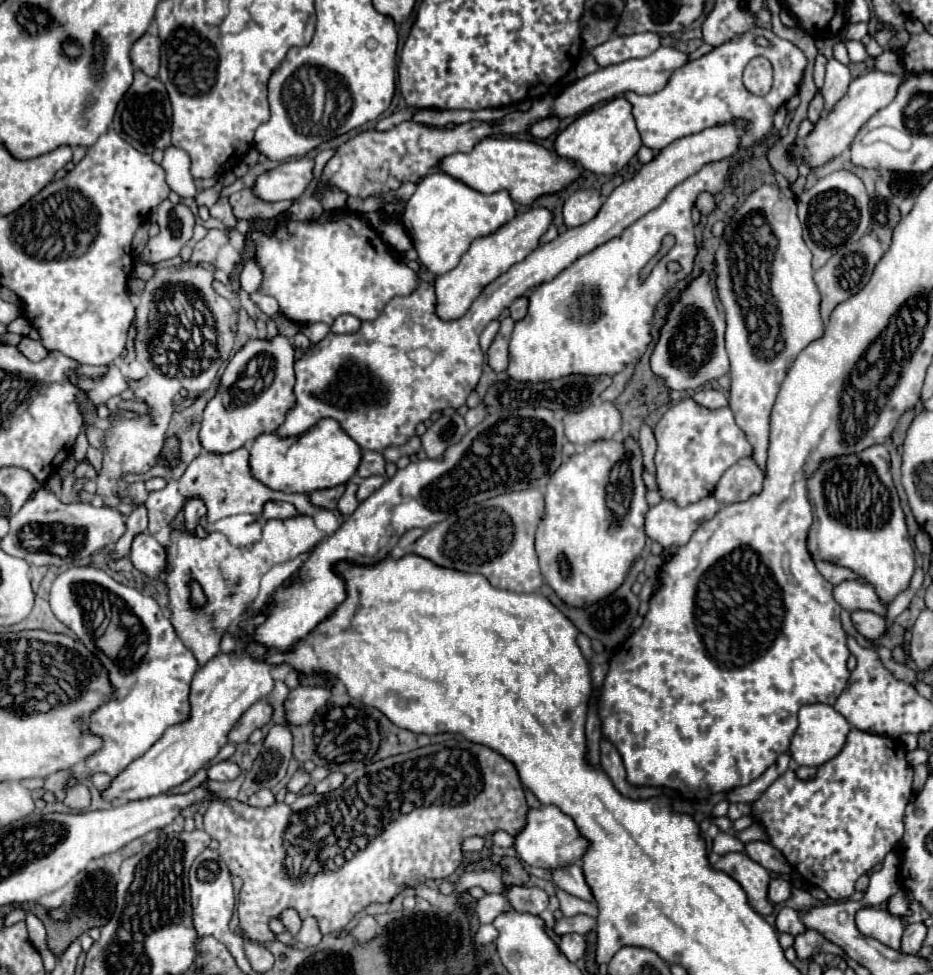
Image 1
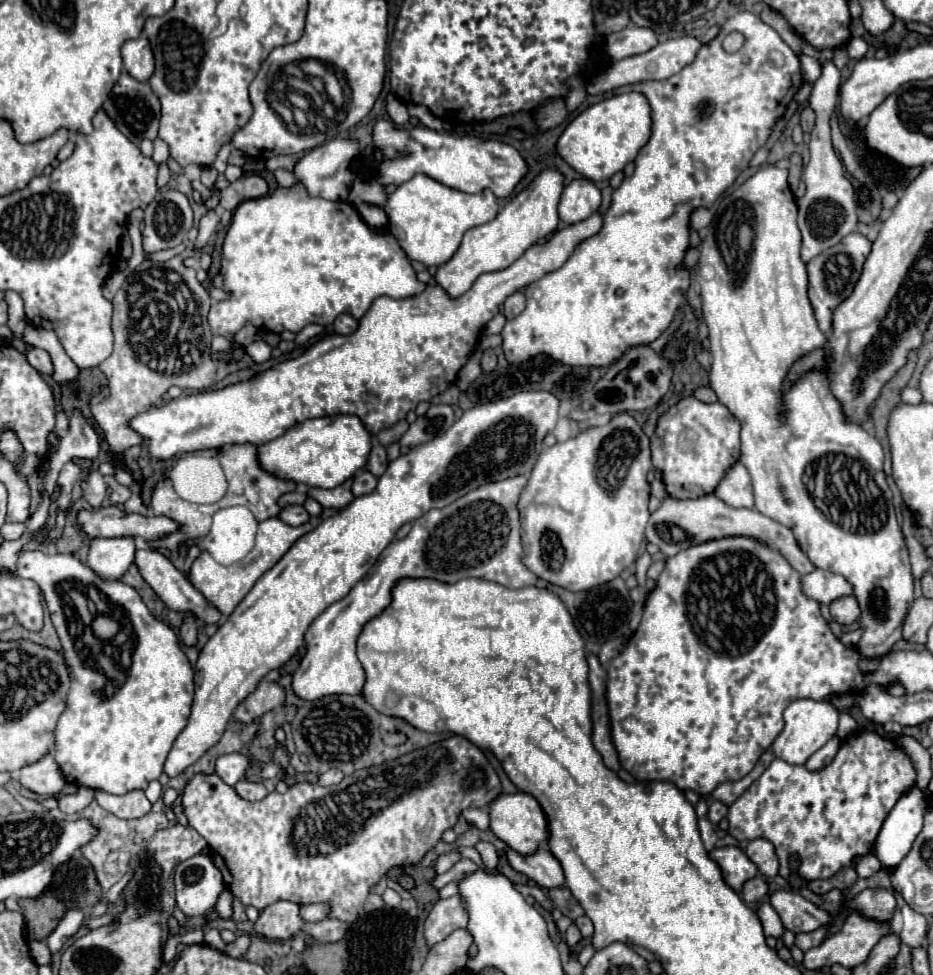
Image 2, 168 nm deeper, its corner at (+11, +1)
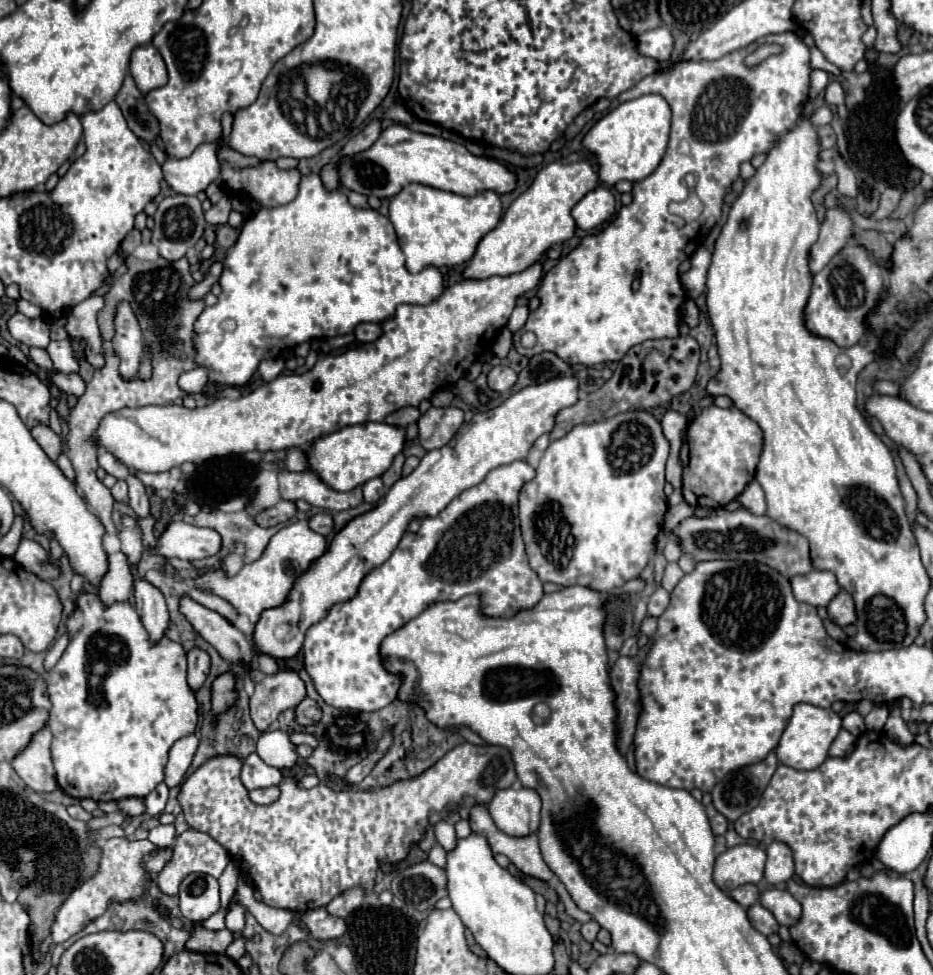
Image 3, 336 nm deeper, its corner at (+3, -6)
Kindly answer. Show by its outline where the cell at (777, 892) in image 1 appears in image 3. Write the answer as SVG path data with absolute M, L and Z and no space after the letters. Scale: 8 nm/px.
M744 884L742 888L736 888L730 892L730 896L744 908L750 908L752 904L756 904L760 900L760 890L754 884Z

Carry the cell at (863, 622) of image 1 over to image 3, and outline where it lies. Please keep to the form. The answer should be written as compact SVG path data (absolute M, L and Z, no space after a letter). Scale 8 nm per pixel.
M840 592L830 604L828 604L828 616L832 622L836 622L838 626L848 626L856 622L856 606L854 600L848 592Z

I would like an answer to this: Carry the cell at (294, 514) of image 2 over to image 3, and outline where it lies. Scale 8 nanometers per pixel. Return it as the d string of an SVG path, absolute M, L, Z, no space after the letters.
M320 512L320 514L310 516L308 524L310 524L310 528L312 528L314 532L326 536L326 534L330 534L330 530L332 530L332 516L326 514L326 512Z

